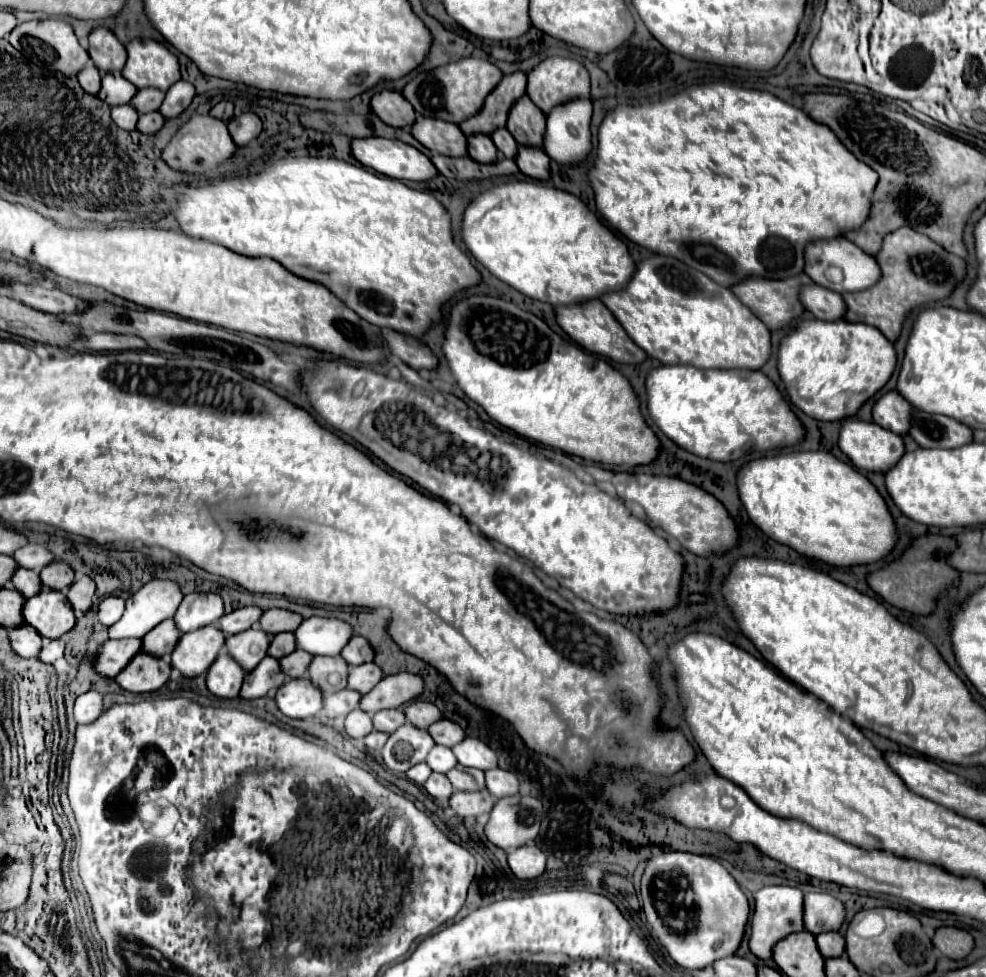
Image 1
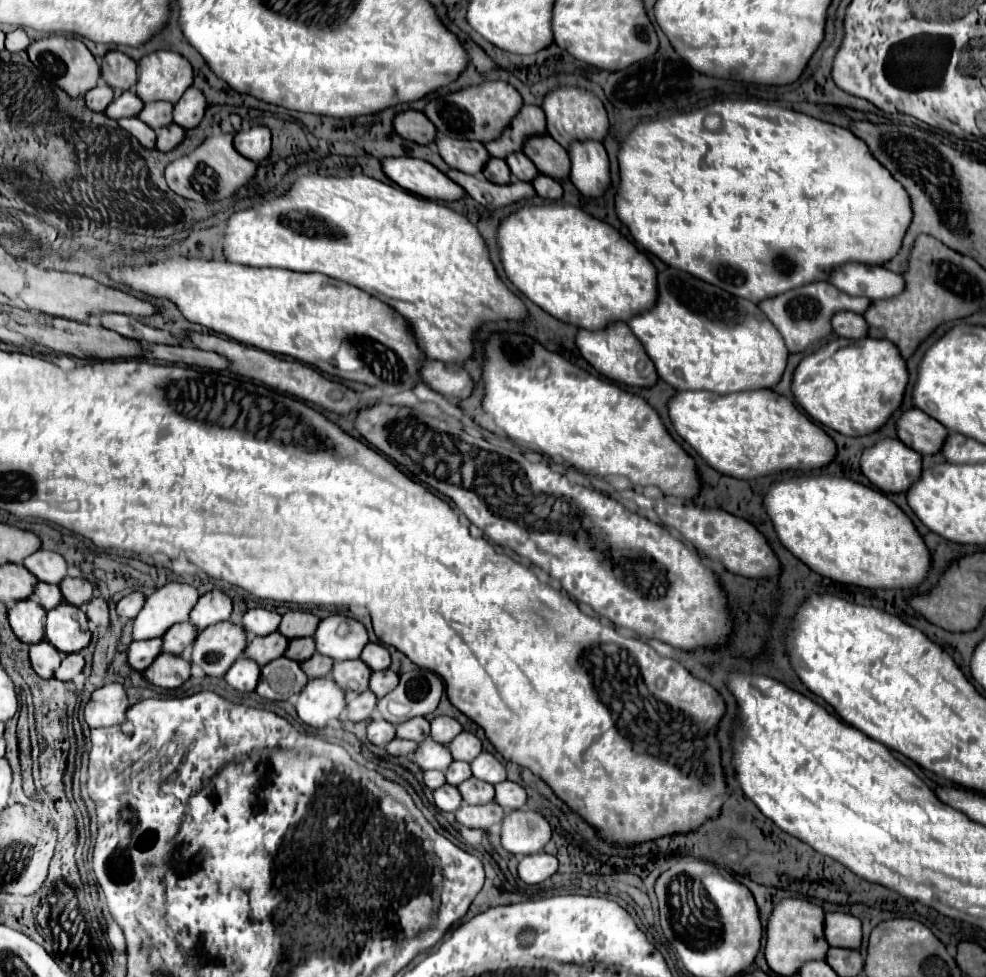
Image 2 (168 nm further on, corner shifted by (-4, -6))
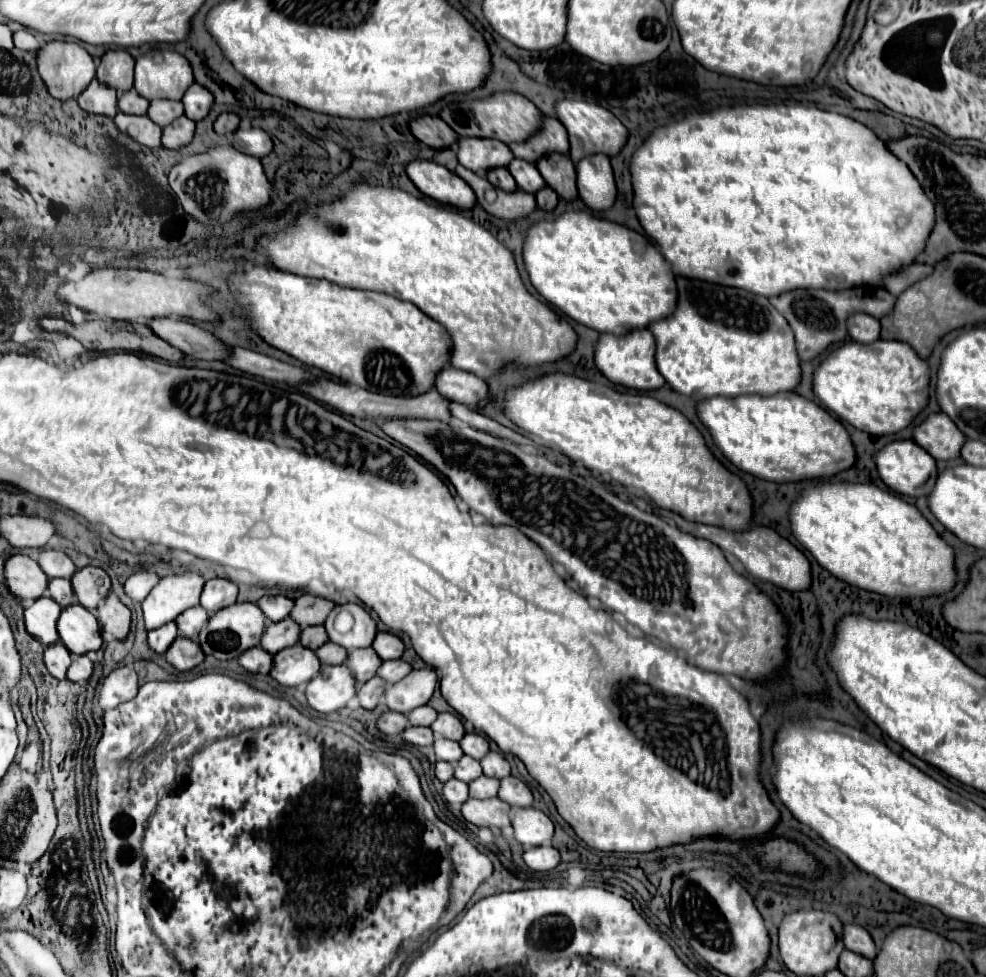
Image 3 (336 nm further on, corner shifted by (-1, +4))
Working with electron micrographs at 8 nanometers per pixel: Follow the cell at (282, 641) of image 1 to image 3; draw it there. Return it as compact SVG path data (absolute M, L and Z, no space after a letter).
M311 626L311 628L305 628L301 632L301 644L305 648L311 648L311 650L317 650L327 640L329 640L329 636L327 636L327 630L323 626Z

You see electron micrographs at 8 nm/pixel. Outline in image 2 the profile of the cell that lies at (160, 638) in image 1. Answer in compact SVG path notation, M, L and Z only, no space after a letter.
M182 622L182 624L174 624L164 636L162 636L162 652L168 654L186 654L190 644L194 642L196 636L196 628L190 622Z

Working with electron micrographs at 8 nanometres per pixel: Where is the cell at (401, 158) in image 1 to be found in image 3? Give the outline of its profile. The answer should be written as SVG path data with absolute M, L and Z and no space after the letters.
M413 160L407 166L407 174L425 196L441 204L451 204L459 210L471 210L477 204L471 186L467 186L465 180L461 180L445 166L425 160Z

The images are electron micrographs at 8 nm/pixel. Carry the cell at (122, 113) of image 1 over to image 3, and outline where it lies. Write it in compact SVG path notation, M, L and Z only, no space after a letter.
M119 112L113 120L115 120L115 126L123 134L131 136L135 142L149 148L161 146L161 128L155 122L151 122L147 116L131 116L131 114Z

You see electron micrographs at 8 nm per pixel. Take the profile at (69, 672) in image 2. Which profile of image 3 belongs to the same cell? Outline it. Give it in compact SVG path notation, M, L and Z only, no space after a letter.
M75 656L71 668L67 670L67 678L69 678L71 682L83 684L83 682L87 682L87 680L93 676L93 668L95 668L95 666L93 666L93 662L91 662L87 656Z

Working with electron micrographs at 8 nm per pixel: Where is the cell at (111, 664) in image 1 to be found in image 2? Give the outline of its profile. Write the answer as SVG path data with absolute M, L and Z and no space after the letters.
M162 638L132 642L132 644L126 648L128 664L130 664L134 670L138 670L138 672L146 670L146 666L150 666L152 660L162 652L160 646L162 646Z

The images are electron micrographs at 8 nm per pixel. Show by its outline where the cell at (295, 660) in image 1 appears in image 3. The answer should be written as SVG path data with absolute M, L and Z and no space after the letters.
M327 642L323 644L319 650L317 650L317 656L323 664L345 664L347 660L347 650L339 644L333 644L333 642Z

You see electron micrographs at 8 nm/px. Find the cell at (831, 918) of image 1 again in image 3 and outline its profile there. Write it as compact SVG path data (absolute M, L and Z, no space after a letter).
M853 924L843 926L843 942L845 942L847 950L851 950L859 956L865 956L869 960L875 960L875 956L877 956L877 948L875 948L873 938L861 926L853 926Z

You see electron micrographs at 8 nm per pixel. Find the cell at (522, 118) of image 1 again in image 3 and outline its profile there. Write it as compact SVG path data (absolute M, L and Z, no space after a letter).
M549 154L537 162L537 170L541 172L543 180L549 188L555 188L557 196L573 202L577 198L577 184L575 184L575 166L569 156Z

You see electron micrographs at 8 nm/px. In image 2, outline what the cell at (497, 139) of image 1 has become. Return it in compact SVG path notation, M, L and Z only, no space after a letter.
M510 152L510 156L506 156L506 164L508 164L510 172L512 172L518 180L532 182L534 176L538 174L536 166L534 166L522 152Z

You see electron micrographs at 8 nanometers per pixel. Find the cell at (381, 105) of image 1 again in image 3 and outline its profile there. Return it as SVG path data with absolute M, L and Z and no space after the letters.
M421 116L411 120L411 132L417 140L433 150L453 148L459 138L449 124L443 124L443 120L439 120L439 116Z

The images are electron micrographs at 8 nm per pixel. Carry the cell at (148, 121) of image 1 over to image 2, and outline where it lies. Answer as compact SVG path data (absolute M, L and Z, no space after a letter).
M170 124L170 126L162 126L156 132L156 148L162 152L168 152L172 148L178 146L178 142L184 138L184 128L180 128L178 124Z

